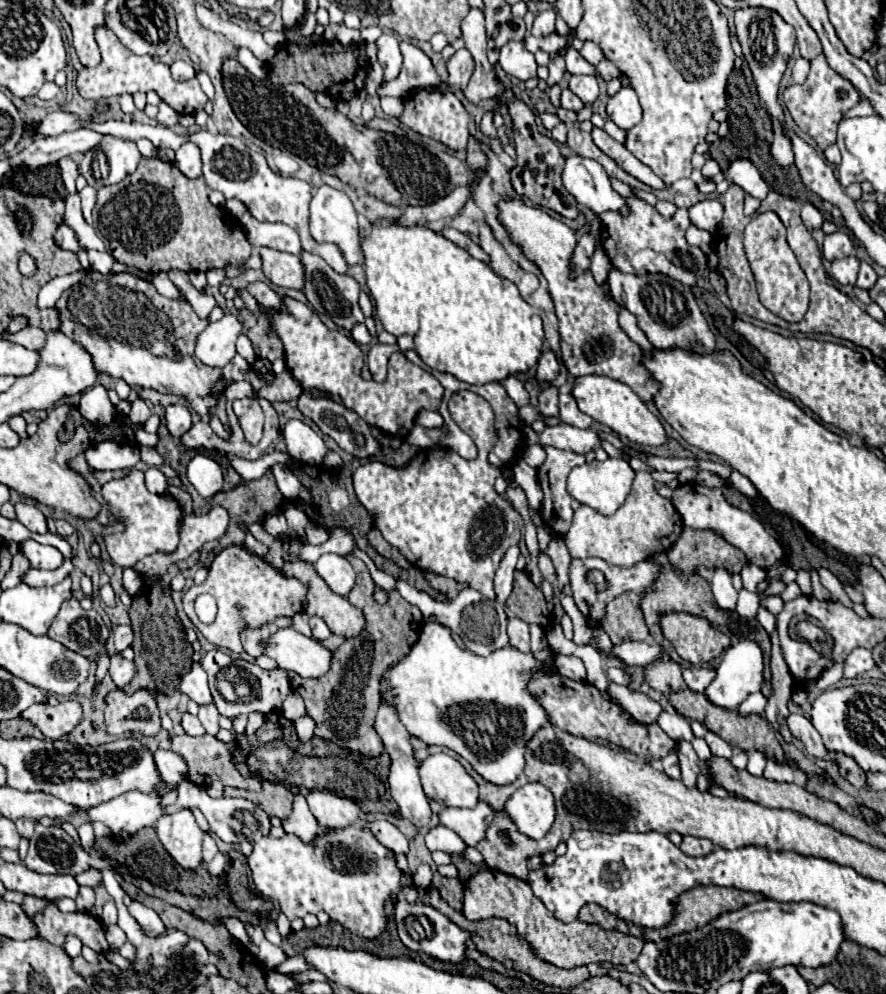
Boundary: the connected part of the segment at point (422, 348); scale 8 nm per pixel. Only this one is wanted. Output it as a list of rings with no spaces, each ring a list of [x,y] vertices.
[[[396,220],[382,224],[382,222],[372,222],[370,224],[370,232],[368,234],[360,234],[360,250],[362,250],[362,258],[364,258],[364,270],[366,270],[366,286],[370,290],[370,296],[374,300],[374,312],[378,316],[378,320],[382,322],[384,330],[400,336],[400,334],[410,334],[414,338],[416,344],[416,352],[422,358],[424,364],[428,364],[430,368],[438,370],[438,372],[448,372],[454,374],[458,380],[468,382],[468,384],[486,384],[486,382],[500,382],[510,374],[518,374],[518,372],[526,372],[530,366],[534,366],[538,362],[540,356],[540,348],[542,348],[542,340],[544,340],[544,330],[542,330],[542,320],[538,316],[538,312],[520,296],[518,288],[510,282],[504,280],[500,276],[494,274],[494,270],[472,258],[464,248],[456,246],[454,242],[446,240],[440,232],[430,230],[428,226],[400,226]]]

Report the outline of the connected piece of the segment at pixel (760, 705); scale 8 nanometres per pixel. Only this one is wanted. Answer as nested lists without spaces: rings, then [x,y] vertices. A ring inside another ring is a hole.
[[[757,692],[751,694],[744,702],[739,704],[735,710],[742,716],[752,713],[763,715],[766,704],[767,698],[761,692]]]

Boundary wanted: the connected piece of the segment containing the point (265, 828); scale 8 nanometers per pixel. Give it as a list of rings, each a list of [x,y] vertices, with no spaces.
[[[190,780],[178,784],[178,800],[172,806],[168,806],[166,812],[176,812],[182,808],[198,808],[206,816],[212,832],[216,832],[224,842],[230,844],[238,844],[244,838],[248,842],[256,842],[260,836],[268,836],[272,828],[270,816],[264,810],[260,810],[254,802],[244,798],[210,798],[202,786],[196,786]]]

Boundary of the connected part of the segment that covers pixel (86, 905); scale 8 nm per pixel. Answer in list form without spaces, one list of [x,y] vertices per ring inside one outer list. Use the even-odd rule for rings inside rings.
[[[80,886],[76,906],[78,906],[80,912],[90,912],[92,906],[94,906],[94,890],[88,888],[88,886]]]

